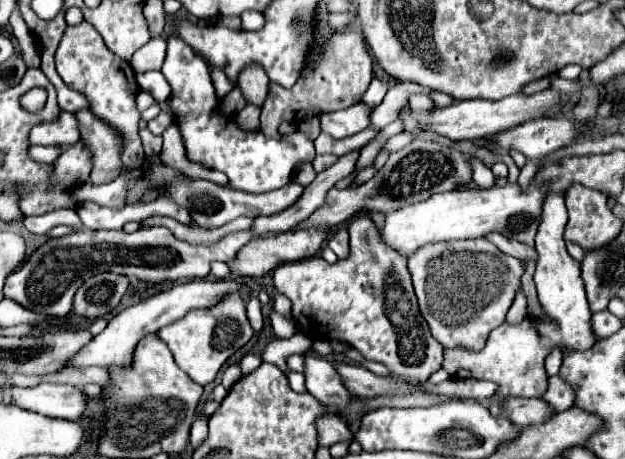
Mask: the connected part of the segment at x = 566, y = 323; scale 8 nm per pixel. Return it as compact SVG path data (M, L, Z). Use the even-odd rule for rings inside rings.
M548 194L544 202L542 222L536 234L536 274L534 282L538 288L538 298L546 320L528 316L520 324L504 322L496 330L490 332L486 348L478 354L470 350L446 350L442 368L452 378L476 378L490 380L498 384L498 398L542 398L548 388L548 374L544 368L544 358L552 348L566 346L586 346L594 344L596 336L592 330L592 312L588 306L584 282L580 278L580 262L574 260L564 242L564 226L568 222L564 198L556 194Z

